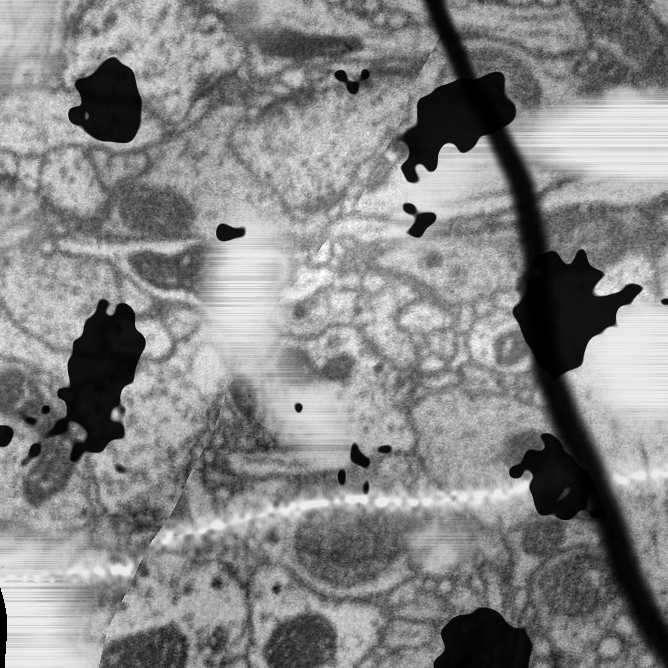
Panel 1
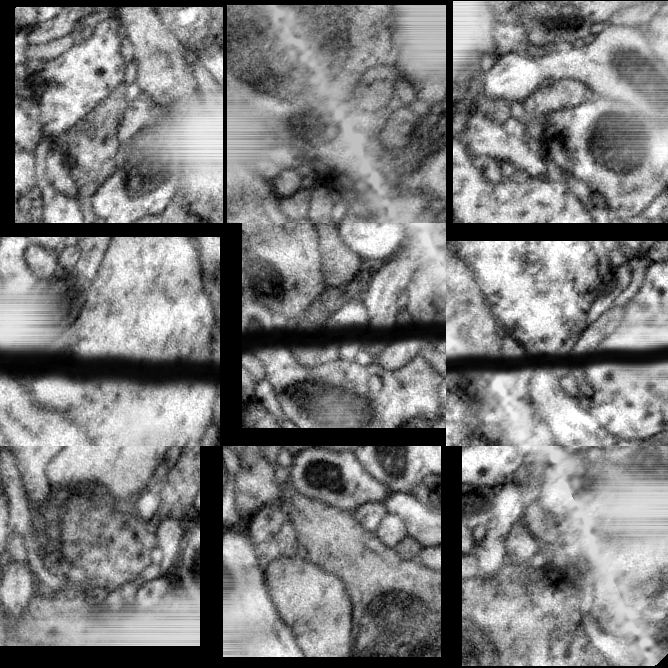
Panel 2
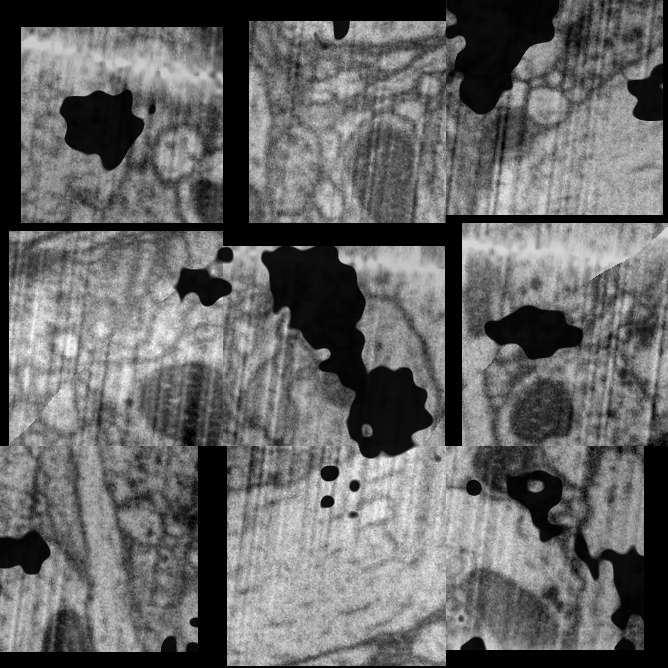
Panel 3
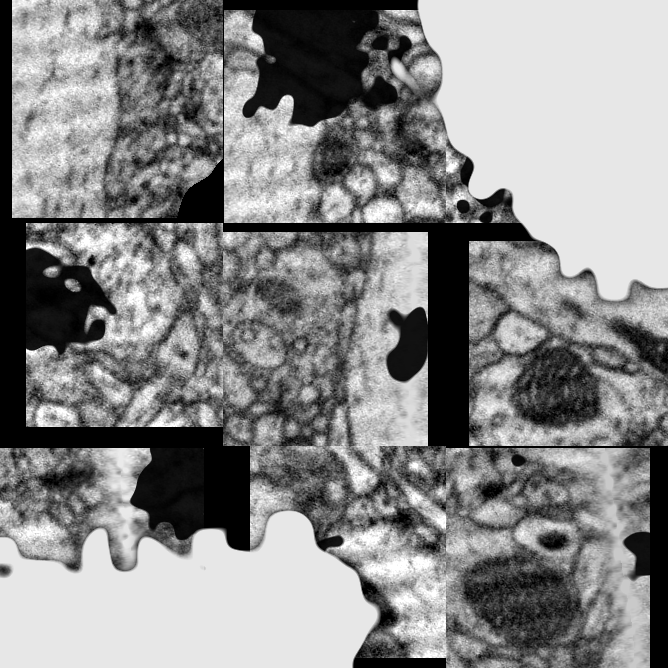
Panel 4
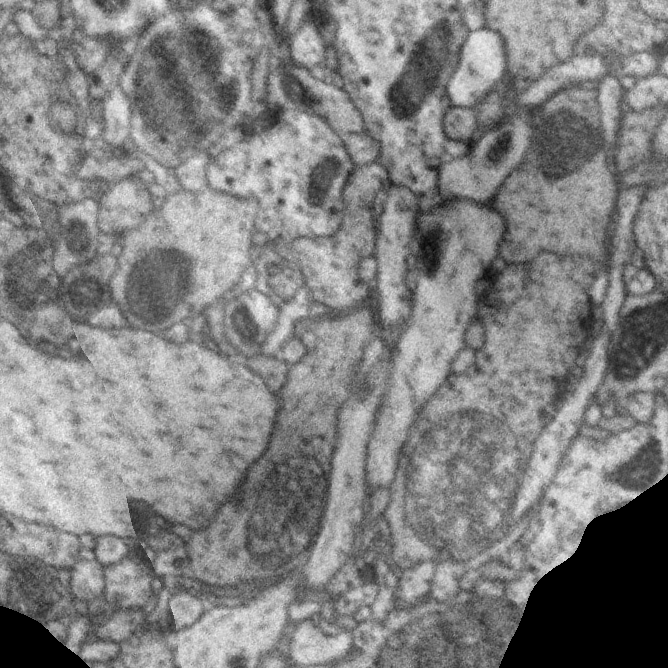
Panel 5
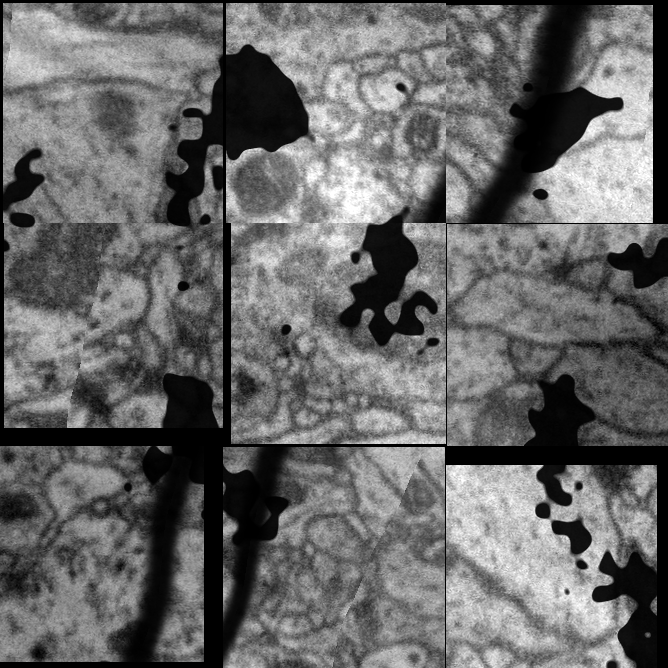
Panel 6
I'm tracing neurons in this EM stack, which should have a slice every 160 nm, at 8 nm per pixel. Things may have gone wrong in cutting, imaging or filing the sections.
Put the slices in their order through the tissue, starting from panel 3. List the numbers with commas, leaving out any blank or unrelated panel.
3, 4, 5, 1, 6, 2

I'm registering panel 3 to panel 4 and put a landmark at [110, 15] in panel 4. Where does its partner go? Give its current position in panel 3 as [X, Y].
[580, 90]

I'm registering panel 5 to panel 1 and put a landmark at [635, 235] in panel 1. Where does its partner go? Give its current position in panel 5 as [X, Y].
[266, 562]

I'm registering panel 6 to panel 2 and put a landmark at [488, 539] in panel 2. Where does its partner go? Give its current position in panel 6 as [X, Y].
[372, 112]

